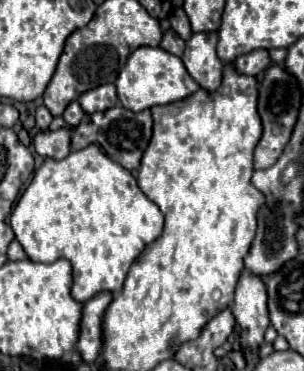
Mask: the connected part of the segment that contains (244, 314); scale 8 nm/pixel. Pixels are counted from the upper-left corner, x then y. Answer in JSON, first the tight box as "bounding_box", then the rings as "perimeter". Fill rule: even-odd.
{"bounding_box":[232,272,270,350],"perimeter":[[[242,272],[236,284],[236,300],[232,314],[242,328],[242,346],[248,350],[264,342],[264,332],[270,326],[268,308],[266,308],[266,284],[262,276]]]}

